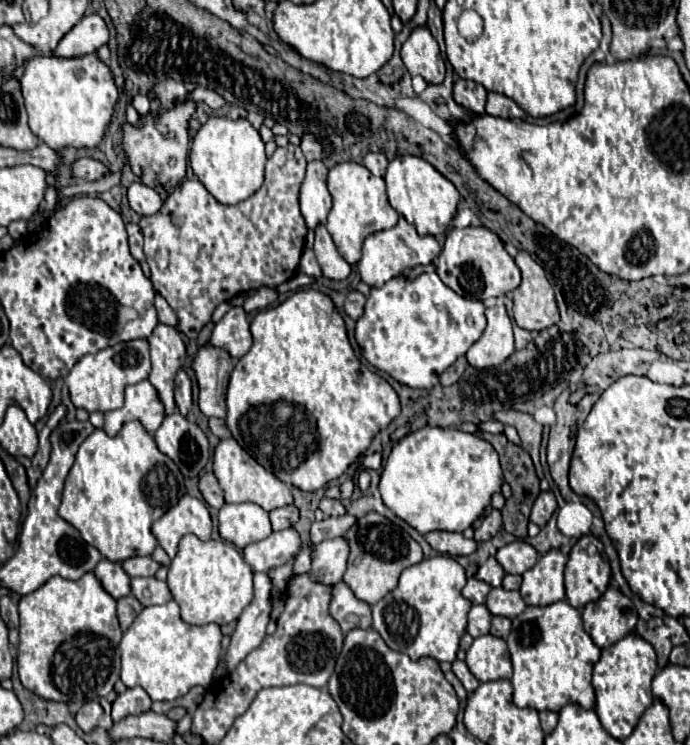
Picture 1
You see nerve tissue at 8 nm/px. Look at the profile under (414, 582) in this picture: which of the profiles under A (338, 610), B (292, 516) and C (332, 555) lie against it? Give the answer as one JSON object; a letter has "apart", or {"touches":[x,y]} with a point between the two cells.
{"A":{"touches":[371,615]},"B":"apart","C":"apart"}

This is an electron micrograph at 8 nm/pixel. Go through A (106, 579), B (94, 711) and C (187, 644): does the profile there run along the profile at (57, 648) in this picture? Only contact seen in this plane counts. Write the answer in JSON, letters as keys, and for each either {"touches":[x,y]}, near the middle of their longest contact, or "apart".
{"A":{"touches":[103,587]},"B":{"touches":[87,700]},"C":{"touches":[120,655]}}

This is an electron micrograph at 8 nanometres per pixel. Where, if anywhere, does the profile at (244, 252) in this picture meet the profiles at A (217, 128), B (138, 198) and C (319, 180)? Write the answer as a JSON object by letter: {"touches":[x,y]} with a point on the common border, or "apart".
{"A":{"touches":[238,202]},"B":{"touches":[156,212]},"C":{"touches":[298,198]}}

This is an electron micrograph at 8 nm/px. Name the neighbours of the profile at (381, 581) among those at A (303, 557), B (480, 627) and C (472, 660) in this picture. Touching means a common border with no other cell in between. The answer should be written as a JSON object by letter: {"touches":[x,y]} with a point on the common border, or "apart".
{"A":"apart","B":"apart","C":"apart"}

